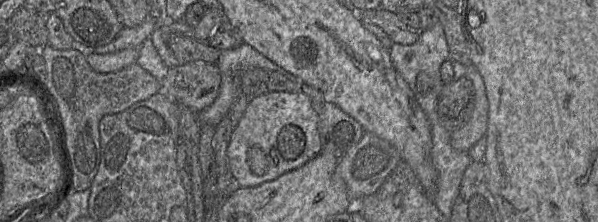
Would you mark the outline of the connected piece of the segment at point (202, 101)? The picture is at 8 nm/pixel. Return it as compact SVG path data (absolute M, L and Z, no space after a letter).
M194 61L169 68L159 93L198 113L214 102L220 84L221 74L216 64Z

